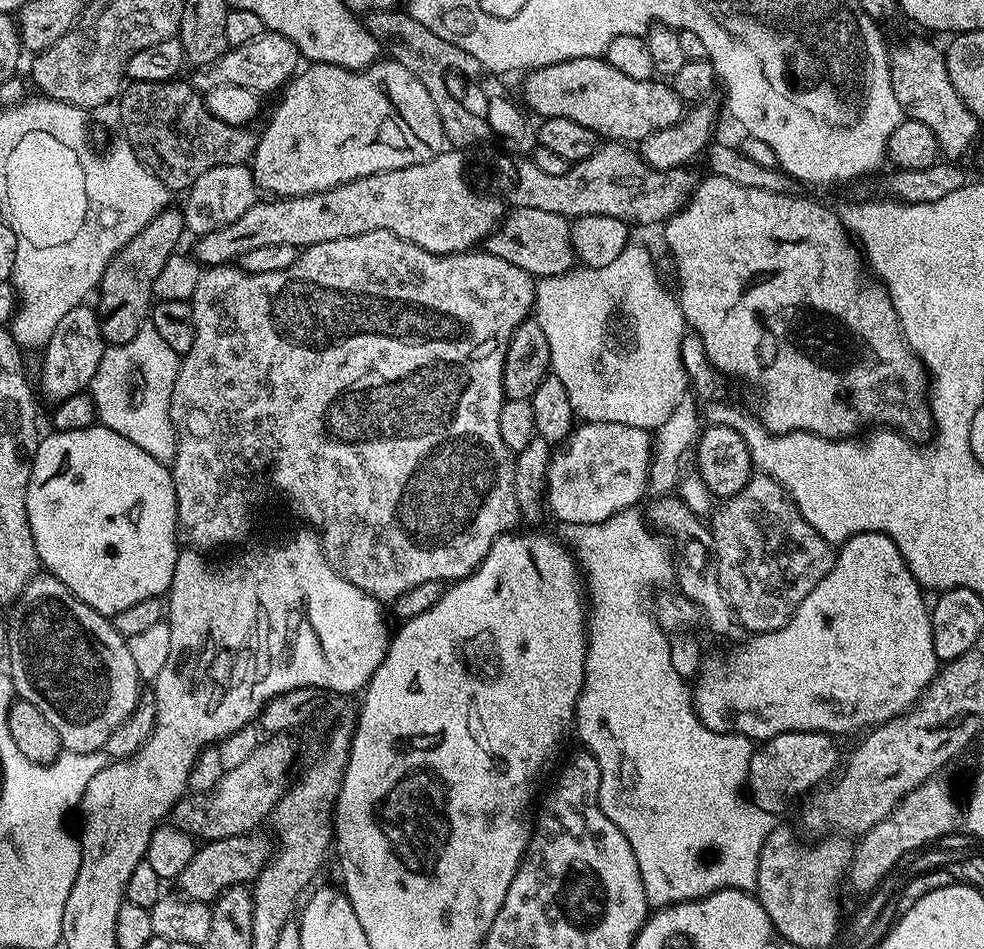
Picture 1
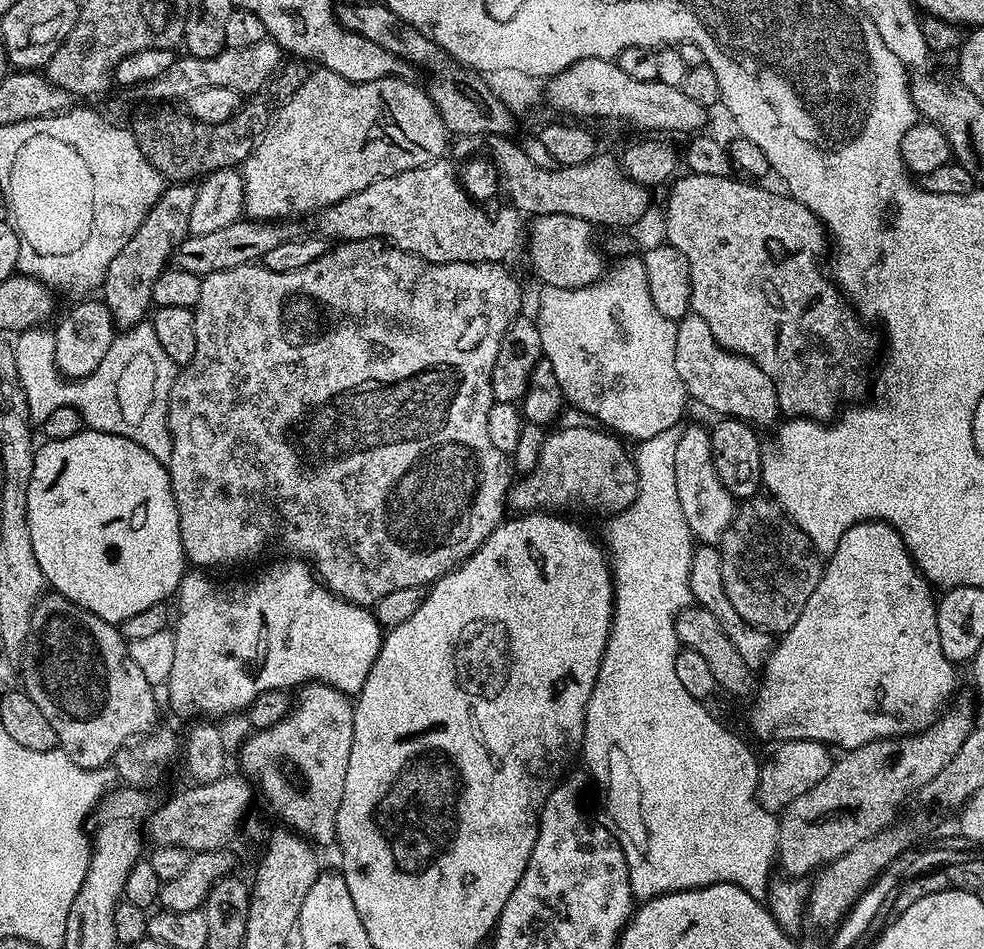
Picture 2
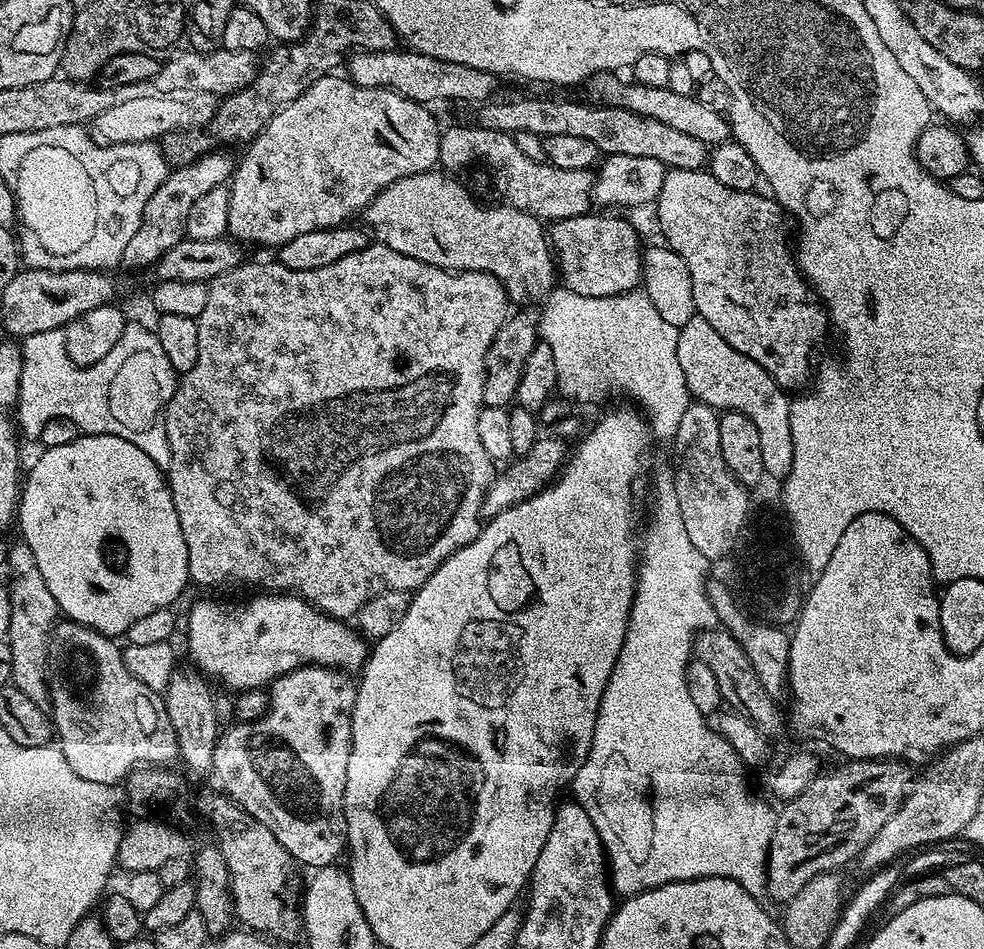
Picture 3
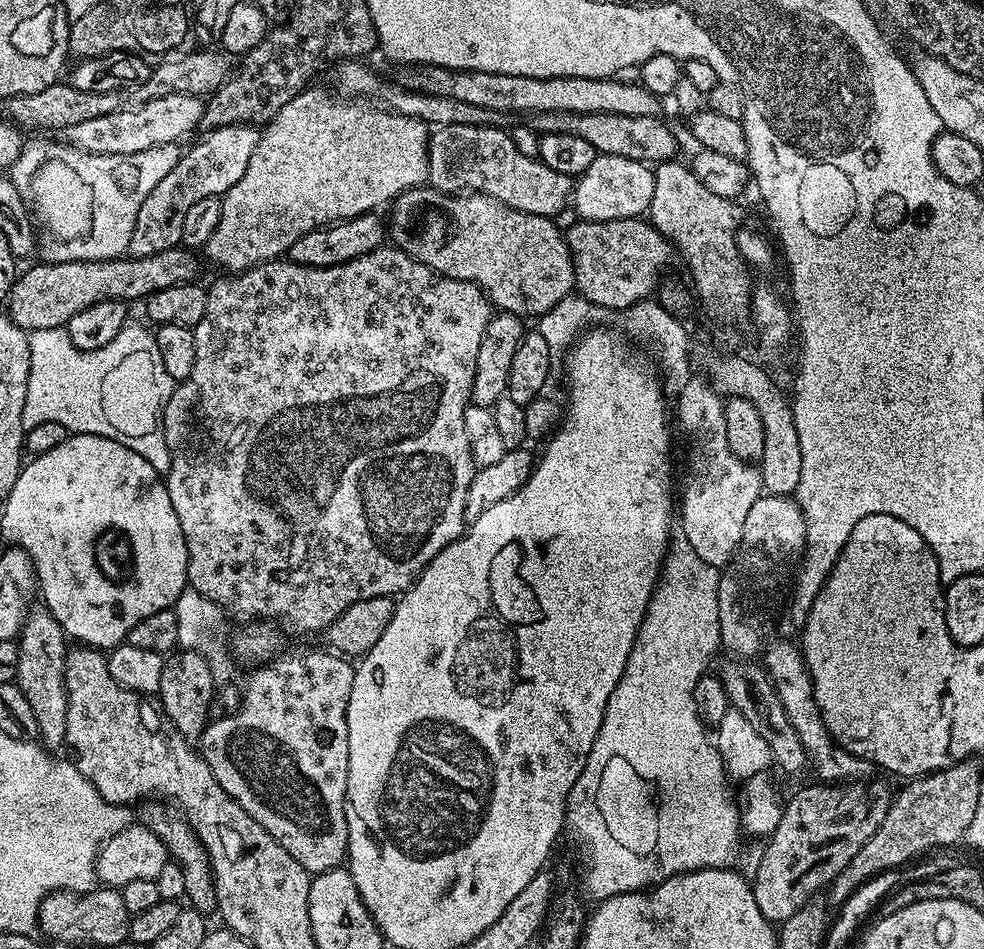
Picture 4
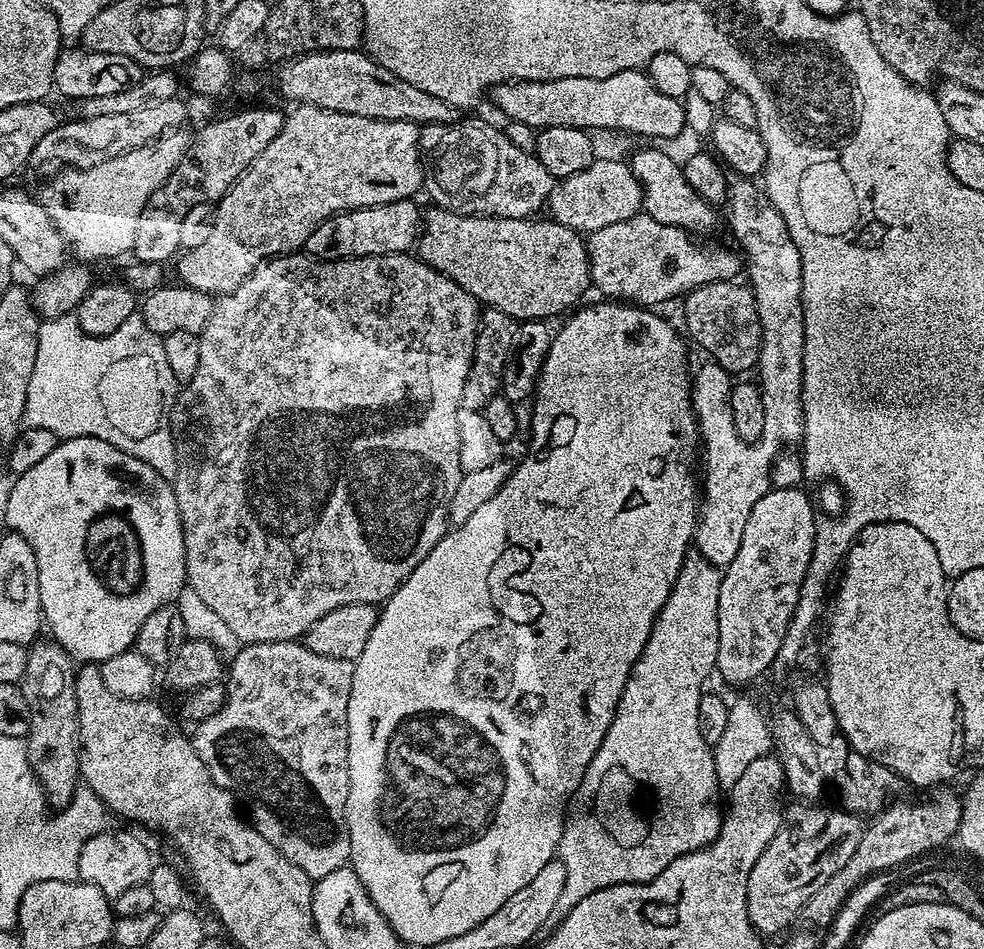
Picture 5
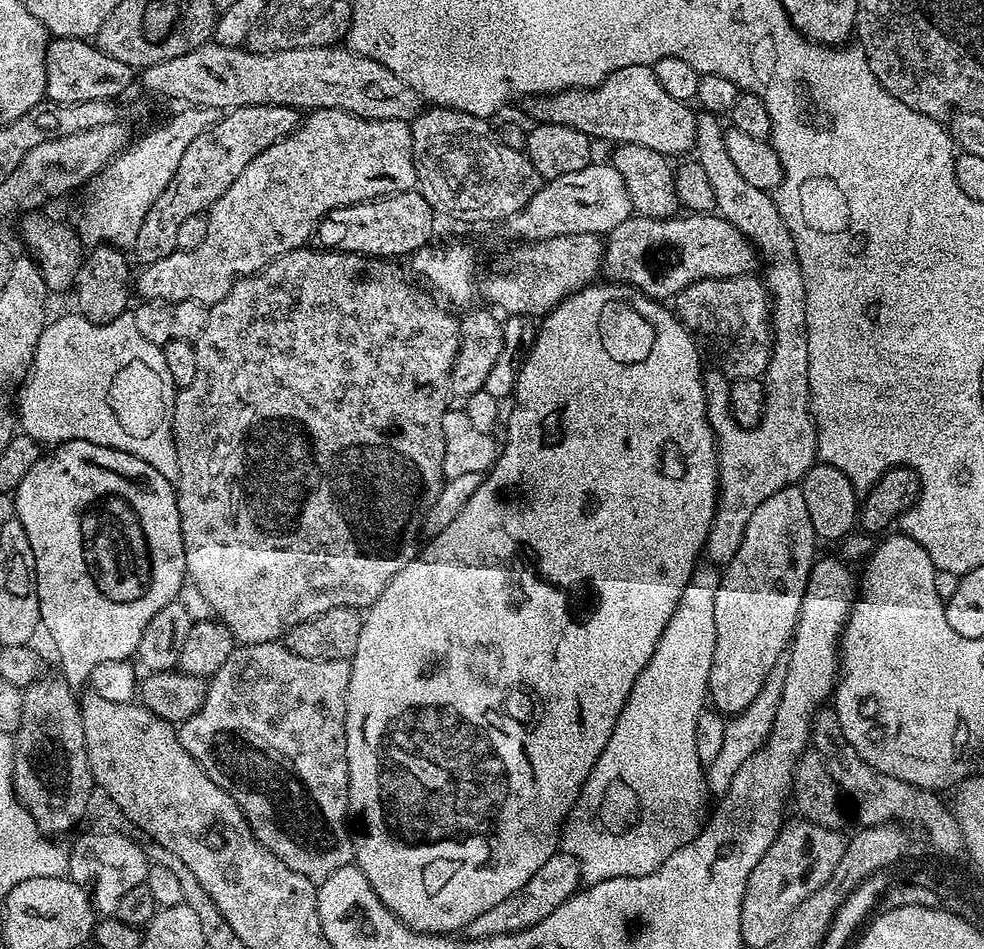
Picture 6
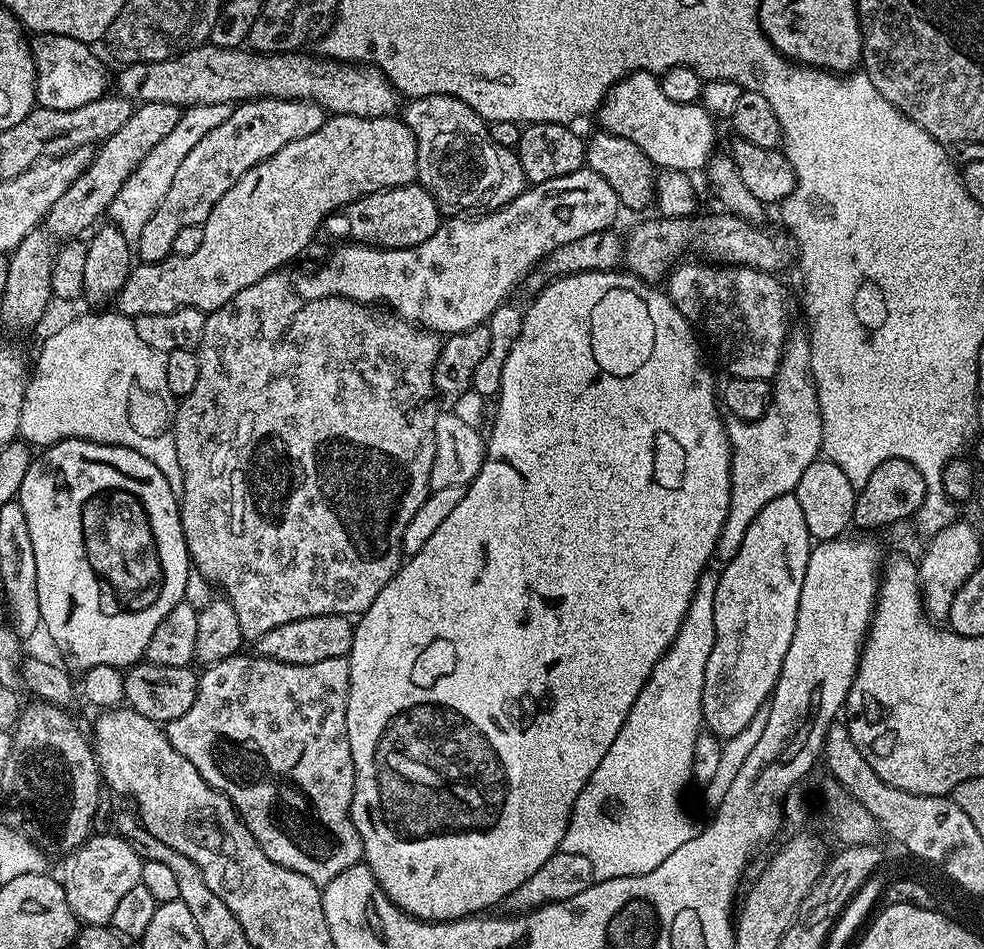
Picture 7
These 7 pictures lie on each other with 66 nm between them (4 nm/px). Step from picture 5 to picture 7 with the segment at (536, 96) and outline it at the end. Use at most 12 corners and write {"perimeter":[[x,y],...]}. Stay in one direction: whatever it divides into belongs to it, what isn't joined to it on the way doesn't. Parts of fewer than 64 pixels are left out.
{"perimeter":[[651,72],[604,96],[599,127],[657,169],[707,169],[717,121]]}

